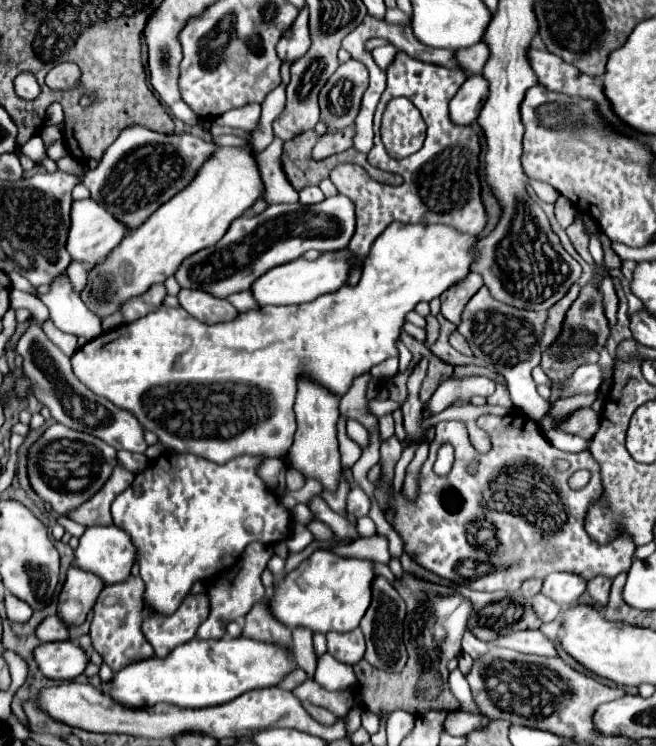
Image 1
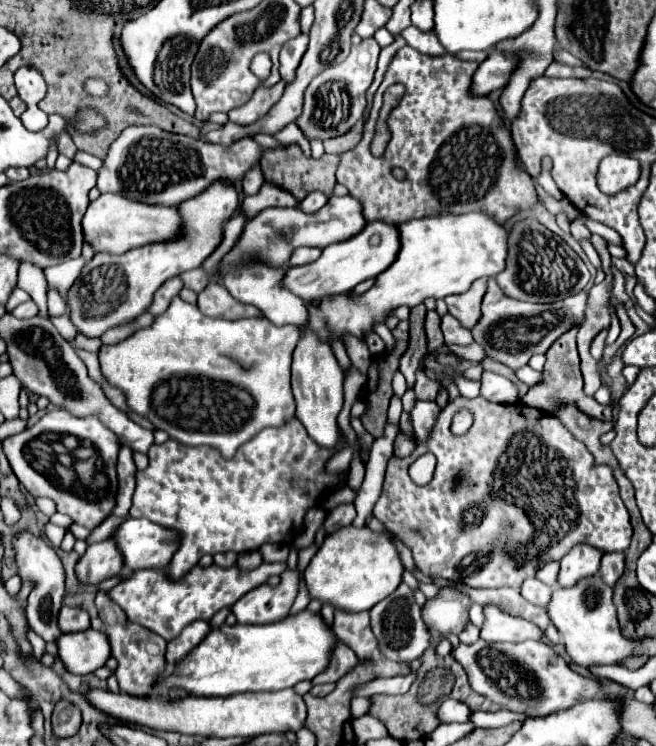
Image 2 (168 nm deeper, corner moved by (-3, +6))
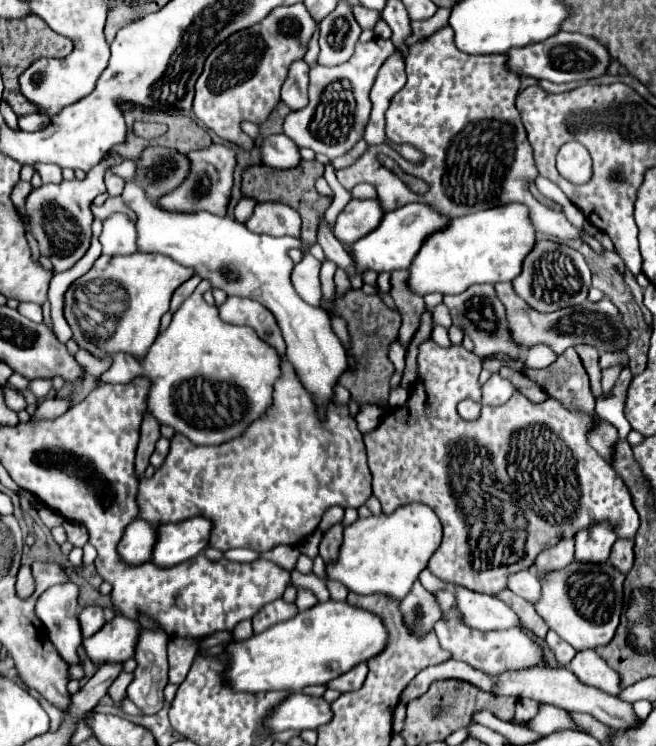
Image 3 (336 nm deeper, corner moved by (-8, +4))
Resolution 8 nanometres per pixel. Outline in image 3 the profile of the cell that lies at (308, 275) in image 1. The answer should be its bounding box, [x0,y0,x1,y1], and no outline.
[350,204,448,274]

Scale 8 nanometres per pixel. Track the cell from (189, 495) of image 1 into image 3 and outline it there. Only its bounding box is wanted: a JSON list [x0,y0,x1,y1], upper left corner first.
[138,296,372,552]

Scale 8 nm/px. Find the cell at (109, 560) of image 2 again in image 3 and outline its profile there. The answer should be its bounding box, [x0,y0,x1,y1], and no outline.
[118,520,154,564]

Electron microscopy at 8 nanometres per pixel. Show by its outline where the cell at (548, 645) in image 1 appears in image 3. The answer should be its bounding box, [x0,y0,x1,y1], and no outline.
[454,586,520,632]

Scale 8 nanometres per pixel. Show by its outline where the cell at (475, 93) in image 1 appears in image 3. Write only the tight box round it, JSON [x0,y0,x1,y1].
[506,32,610,84]

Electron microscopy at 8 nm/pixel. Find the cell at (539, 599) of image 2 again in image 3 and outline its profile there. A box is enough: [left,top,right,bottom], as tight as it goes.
[508,570,542,604]

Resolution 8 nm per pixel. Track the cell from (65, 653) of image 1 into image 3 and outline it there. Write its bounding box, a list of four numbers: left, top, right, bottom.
[82,616,138,664]

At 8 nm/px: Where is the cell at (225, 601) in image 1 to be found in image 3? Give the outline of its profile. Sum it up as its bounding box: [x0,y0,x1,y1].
[168,638,200,684]

